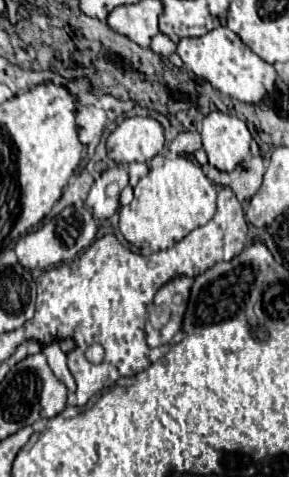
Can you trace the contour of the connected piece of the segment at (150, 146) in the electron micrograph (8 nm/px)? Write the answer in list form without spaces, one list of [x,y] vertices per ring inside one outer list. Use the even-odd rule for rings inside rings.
[[[127,118],[107,138],[107,156],[117,164],[149,162],[163,150],[163,128],[153,118]]]

